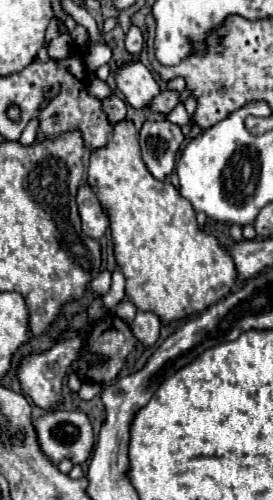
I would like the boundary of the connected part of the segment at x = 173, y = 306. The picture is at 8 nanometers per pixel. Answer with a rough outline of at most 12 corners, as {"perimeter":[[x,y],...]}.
{"perimeter":[[112,124],[88,186],[126,296],[162,322],[228,296],[236,268]]}

